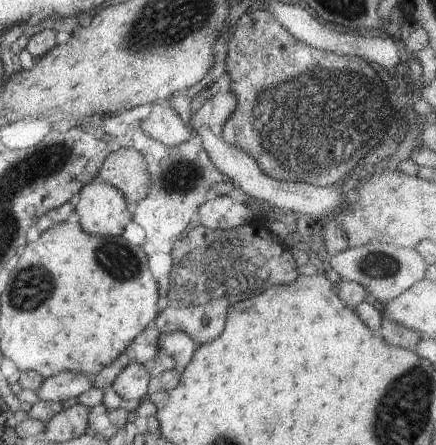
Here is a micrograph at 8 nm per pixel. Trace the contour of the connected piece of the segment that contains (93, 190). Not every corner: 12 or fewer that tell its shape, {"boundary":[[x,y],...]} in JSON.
{"boundary":[[87,182],[74,206],[88,234],[121,236],[131,221],[122,193]]}

